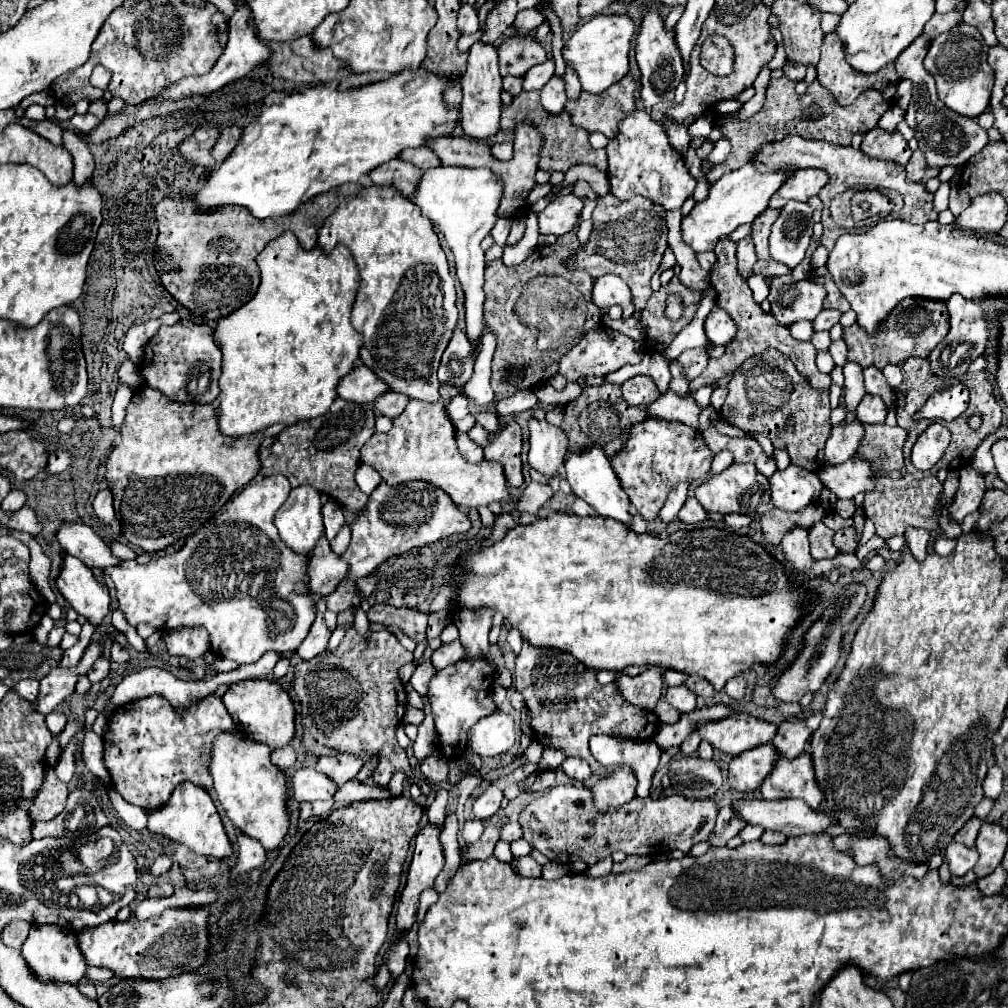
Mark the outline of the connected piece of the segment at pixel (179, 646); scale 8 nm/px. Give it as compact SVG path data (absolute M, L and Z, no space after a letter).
M180 628L170 632L166 636L168 642L168 654L172 656L184 656L190 660L202 658L210 650L208 632L204 628Z

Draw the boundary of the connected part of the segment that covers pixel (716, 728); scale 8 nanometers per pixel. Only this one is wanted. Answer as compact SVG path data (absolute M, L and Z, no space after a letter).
M740 712L722 720L700 722L694 732L702 740L708 740L714 750L738 756L744 750L770 742L776 734L776 726Z

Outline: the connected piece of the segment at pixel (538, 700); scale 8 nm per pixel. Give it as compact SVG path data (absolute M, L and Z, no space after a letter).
M526 642L516 656L514 686L524 696L530 712L530 726L536 742L556 748L566 756L578 756L590 764L592 774L604 778L606 768L590 758L588 740L594 734L628 736L632 740L652 740L660 720L654 712L626 702L614 684L600 686L596 672L580 664L574 656L552 648L530 648Z

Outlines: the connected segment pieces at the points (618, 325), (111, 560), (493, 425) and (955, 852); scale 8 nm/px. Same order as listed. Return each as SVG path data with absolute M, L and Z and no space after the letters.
M608 314L602 318L604 326L610 326L612 330L618 330L634 340L642 340L642 324L638 324L638 320L632 316L628 320L612 320Z
M62 522L56 530L56 540L70 556L80 558L88 568L106 568L120 562L112 556L106 542L82 522Z
M478 412L476 414L476 423L480 424L484 430L493 432L498 427L498 416L493 412Z
M950 844L950 848L946 848L944 860L948 864L948 870L952 876L964 876L978 860L978 852L974 848L966 848L962 844Z

